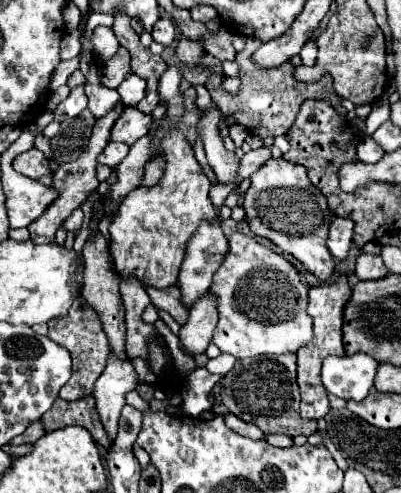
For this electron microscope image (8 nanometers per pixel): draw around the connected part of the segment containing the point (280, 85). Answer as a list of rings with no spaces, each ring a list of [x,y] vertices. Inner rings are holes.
[[[248,37],[246,47],[236,55],[236,63],[240,65],[240,93],[238,95],[228,95],[222,89],[222,75],[210,75],[210,79],[206,81],[206,89],[210,91],[214,103],[220,107],[220,111],[226,115],[226,123],[238,123],[244,125],[252,135],[260,135],[260,137],[276,137],[276,135],[286,135],[290,131],[290,127],[294,125],[294,119],[300,111],[300,105],[306,99],[322,99],[328,101],[336,113],[346,119],[348,111],[342,105],[342,97],[334,91],[332,87],[332,79],[324,77],[324,81],[320,83],[300,83],[296,79],[292,79],[292,65],[290,63],[282,63],[274,69],[264,69],[260,65],[254,63],[252,55],[254,51],[262,45],[260,39],[256,37]]]

